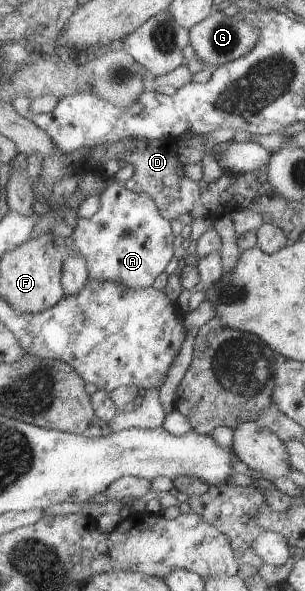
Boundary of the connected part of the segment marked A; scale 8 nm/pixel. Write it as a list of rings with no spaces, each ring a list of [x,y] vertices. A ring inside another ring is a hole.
[[[112,181],[99,196],[99,211],[90,219],[81,219],[77,223],[76,231],[67,238],[70,253],[80,254],[87,261],[93,280],[112,282],[126,289],[148,289],[174,259],[176,235],[173,235],[171,223],[161,214],[156,202],[147,193],[131,192],[123,184]]]

